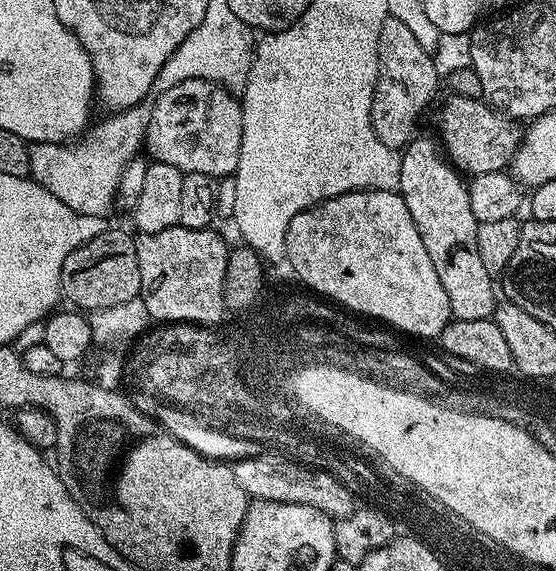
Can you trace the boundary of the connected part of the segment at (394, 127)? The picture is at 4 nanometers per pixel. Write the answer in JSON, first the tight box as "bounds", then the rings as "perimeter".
{"bounds":[372,16,442,150],"perimeter":[[[392,16],[384,18],[380,24],[380,37],[374,40],[374,60],[380,63],[374,68],[372,90],[374,134],[378,134],[386,146],[403,150],[417,135],[416,119],[427,110],[436,92],[436,83],[441,83],[442,77],[436,72],[432,53],[422,49],[409,27]]]}

